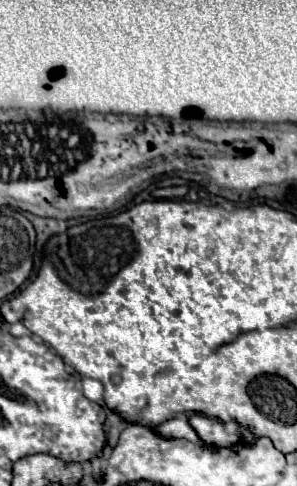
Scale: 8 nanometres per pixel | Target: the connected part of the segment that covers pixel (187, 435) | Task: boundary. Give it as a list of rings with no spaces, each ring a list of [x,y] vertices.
[[[172,418],[164,424],[160,424],[156,428],[156,432],[162,436],[162,438],[184,438],[184,440],[190,440],[190,442],[196,442],[196,444],[202,444],[200,436],[196,434],[196,430],[190,426],[188,420],[180,420],[180,418]]]

